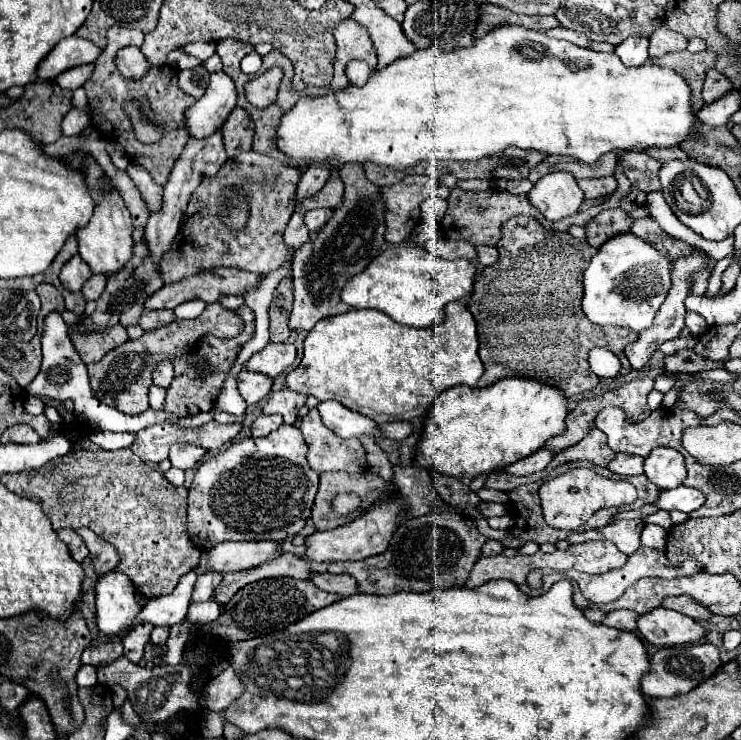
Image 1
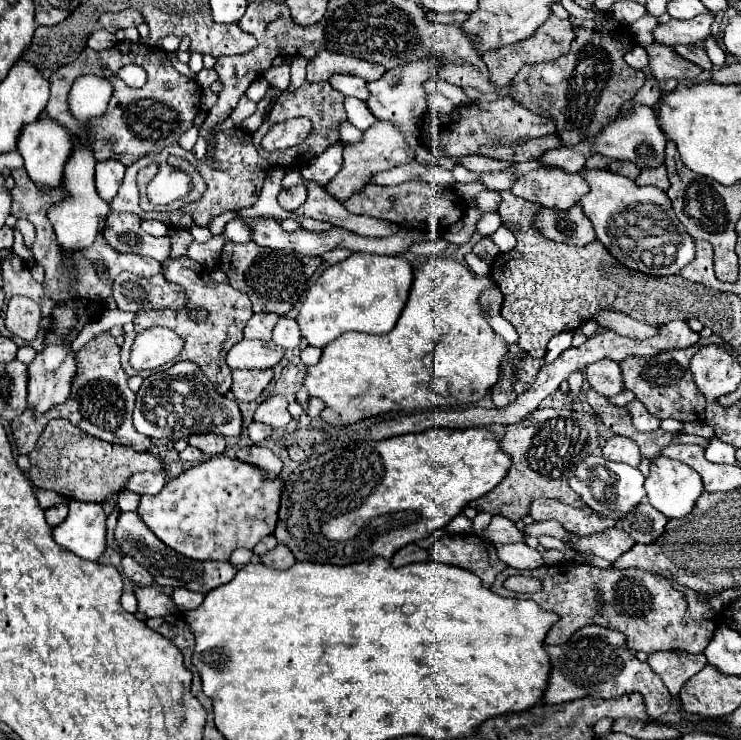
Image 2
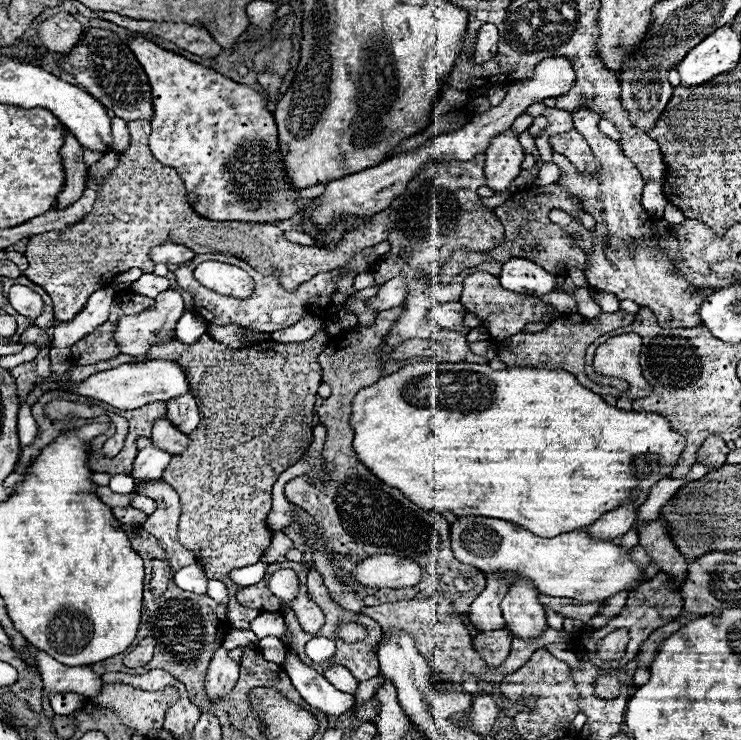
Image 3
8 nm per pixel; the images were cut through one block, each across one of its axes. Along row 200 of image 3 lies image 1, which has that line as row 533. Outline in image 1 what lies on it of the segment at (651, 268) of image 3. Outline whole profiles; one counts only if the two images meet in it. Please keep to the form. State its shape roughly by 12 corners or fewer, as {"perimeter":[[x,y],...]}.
{"perimeter":[[618,520],[568,542],[608,540],[630,556],[640,548],[642,520]]}

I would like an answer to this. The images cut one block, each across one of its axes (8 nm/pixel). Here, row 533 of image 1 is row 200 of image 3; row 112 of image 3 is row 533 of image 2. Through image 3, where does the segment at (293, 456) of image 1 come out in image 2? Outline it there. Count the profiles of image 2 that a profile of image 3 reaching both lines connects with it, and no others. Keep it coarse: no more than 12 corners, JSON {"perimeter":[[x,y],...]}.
{"perimeter":[[214,456],[142,496],[138,516],[192,560],[252,550],[280,476]]}

